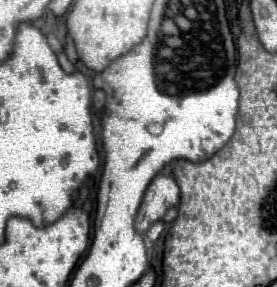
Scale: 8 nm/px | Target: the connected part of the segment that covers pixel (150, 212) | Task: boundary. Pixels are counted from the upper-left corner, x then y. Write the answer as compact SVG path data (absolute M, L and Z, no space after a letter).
M155 176L143 196L141 208L135 216L135 228L139 234L145 234L149 224L157 222L163 218L163 214L177 206L181 200L181 190L177 186L177 182L171 176Z

